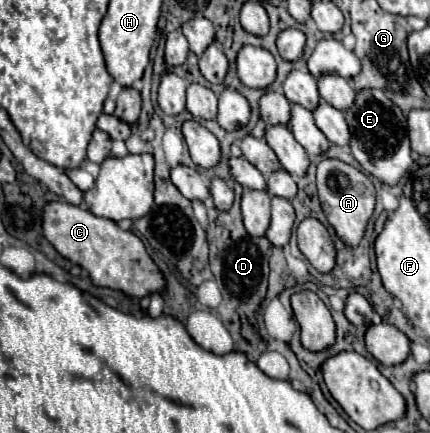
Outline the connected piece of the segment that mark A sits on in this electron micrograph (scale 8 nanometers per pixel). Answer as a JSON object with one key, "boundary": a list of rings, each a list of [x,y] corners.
{"boundary":[[[323,158],[317,164],[317,192],[321,208],[329,220],[329,224],[335,228],[337,236],[347,246],[357,246],[363,238],[365,226],[373,214],[375,208],[375,188],[369,176],[365,176],[361,170],[337,160],[337,158]]]}

